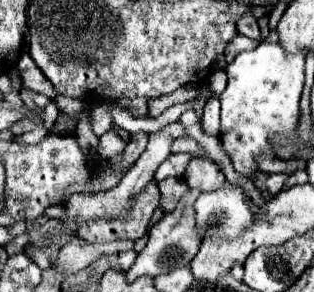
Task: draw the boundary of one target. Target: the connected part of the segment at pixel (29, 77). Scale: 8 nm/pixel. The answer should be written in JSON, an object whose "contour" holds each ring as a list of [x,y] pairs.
{"contour":[[[27,52],[21,54],[21,58],[19,58],[19,62],[17,62],[17,70],[21,72],[21,78],[23,78],[25,88],[29,88],[29,90],[33,90],[33,92],[39,92],[39,94],[45,94],[49,100],[57,96],[53,84],[51,84],[51,82],[47,80],[47,76],[39,70],[39,66],[35,66],[33,58],[31,58]]]}

